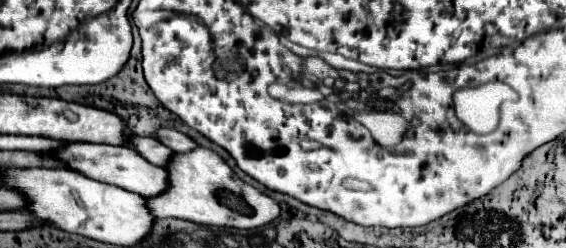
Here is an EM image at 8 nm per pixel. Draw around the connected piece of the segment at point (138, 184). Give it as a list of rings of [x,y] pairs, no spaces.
[[[73,142],[71,146],[65,146],[61,150],[55,150],[57,158],[61,158],[71,170],[77,170],[85,174],[91,180],[99,180],[105,184],[119,186],[127,192],[141,194],[145,198],[151,198],[153,194],[161,194],[165,186],[169,186],[169,172],[161,166],[153,166],[151,162],[145,162],[141,154],[135,154],[129,150],[129,146],[109,146],[109,144],[85,144],[85,142]]]

